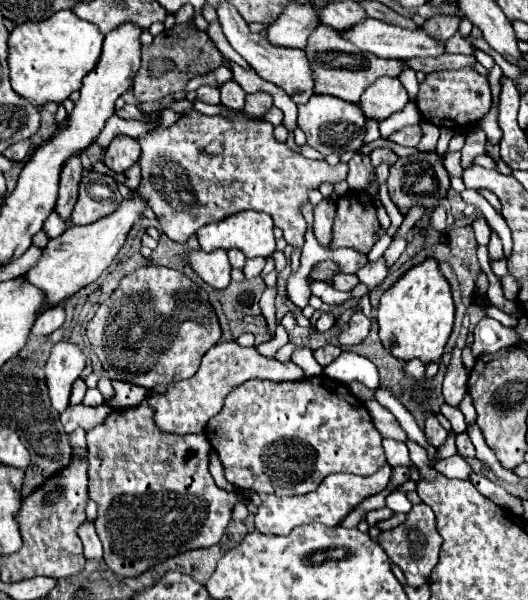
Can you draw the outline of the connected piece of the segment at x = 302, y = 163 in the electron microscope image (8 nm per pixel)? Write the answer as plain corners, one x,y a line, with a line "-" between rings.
194,110
166,130
140,136
142,182
138,190
148,198
162,232
176,242
186,242
206,224
242,210
256,210
270,214
274,226
282,228
286,242
302,250
306,234
302,206
308,202
310,190
322,182
346,180
348,164
330,166
326,160
308,160
276,142
272,130
270,122
230,124
224,116
204,116

